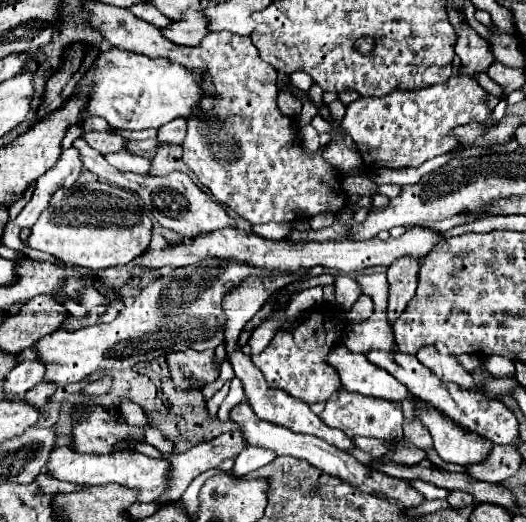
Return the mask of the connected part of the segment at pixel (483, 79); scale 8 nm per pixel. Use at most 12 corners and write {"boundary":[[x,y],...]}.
{"boundary":[[484,73],[477,74],[475,80],[487,92],[503,99],[502,88]]}

